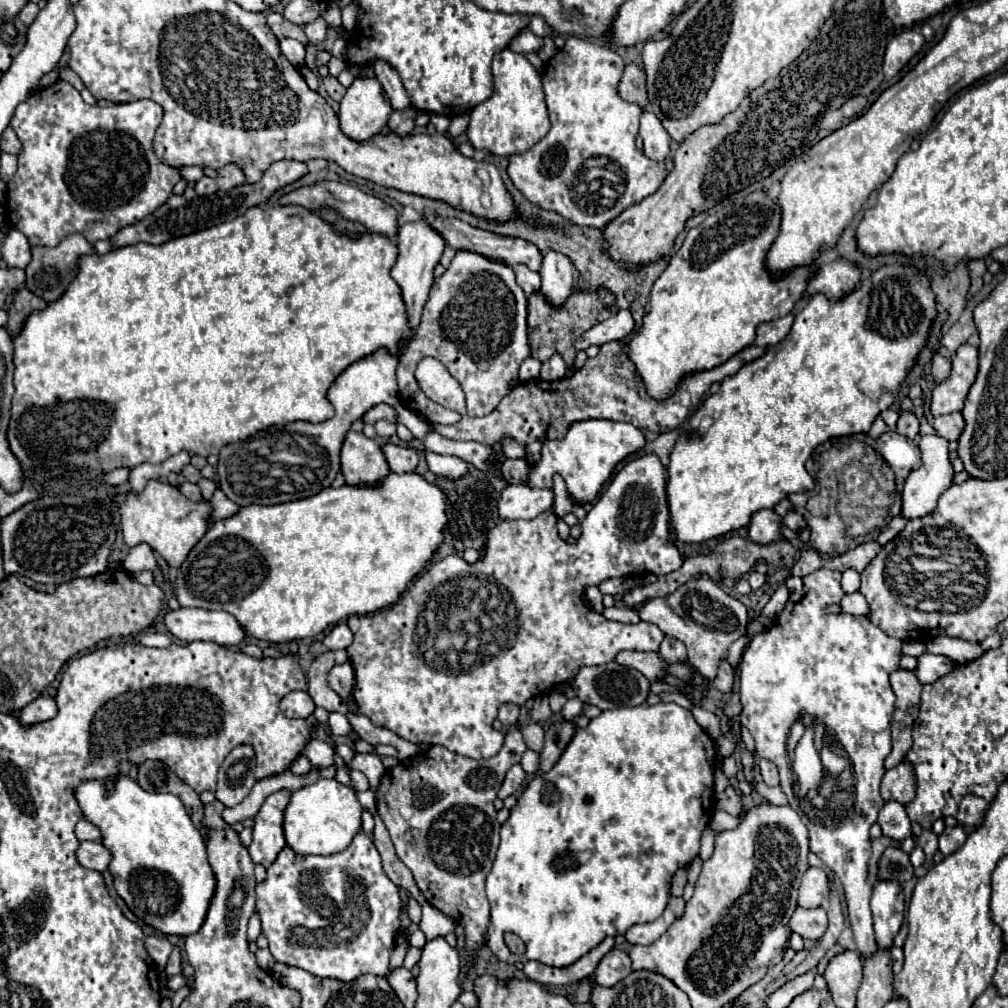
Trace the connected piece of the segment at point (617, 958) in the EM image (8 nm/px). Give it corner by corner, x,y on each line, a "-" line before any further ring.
612,949
610,953
606,953
594,971
596,983
602,987
612,987
630,973
632,973
632,961
628,953
620,949

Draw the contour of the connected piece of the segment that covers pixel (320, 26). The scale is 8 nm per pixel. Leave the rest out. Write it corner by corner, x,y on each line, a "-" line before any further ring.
318,17
314,23
304,25
304,33
306,33
306,37
308,37
308,41
312,45
318,45
318,43
322,43
326,39
326,29
328,29
328,25
324,23
322,17

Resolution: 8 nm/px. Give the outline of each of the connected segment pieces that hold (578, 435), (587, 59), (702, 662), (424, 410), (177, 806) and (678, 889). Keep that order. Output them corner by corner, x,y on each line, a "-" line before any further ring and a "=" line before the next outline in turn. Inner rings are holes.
590,419
590,421
578,421
574,423
564,439
558,441
544,441
542,447
542,461
536,463
530,469
530,487
550,487
554,473
560,473
566,481
570,499
574,503
590,503
598,497
602,485
612,475
614,467
632,455
634,451
640,451
646,445
644,433
634,427
632,423
616,423
616,421
604,421
604,419
=
568,37
564,49
548,61
542,85
552,127
530,151
512,155
508,163
508,177
530,203
540,209
556,211
576,225
602,229
626,207
652,195
662,185
668,175
664,161
648,159
634,145
642,109
618,95
618,81
624,67
616,51
598,41
580,37
-
590,157
608,157
620,167
624,193
616,197
612,207
604,207
600,197
586,193
584,183
576,183
580,167
=
698,577
690,579
664,599
648,599
640,609
640,619
654,623
666,635
680,639
688,649
688,661
694,671
712,681
720,661
726,659
728,647
746,635
748,611
740,599
724,593
710,577
=
458,251
446,273
434,281
416,337
398,359
396,379
402,405
434,425
452,425
460,419
458,411
428,399
414,377
418,361
434,357
444,363
450,375
462,385
466,393
466,413
470,417
484,417
494,411
502,397
510,393
510,383
518,377
522,361
530,355
526,303
526,295
516,283
512,267
474,251
=
124,773
118,775
112,791
106,791
102,781
82,783
76,789
76,799
84,811
84,817
100,827
102,843
112,851
110,873
114,877
114,887
130,911
166,935
196,933
202,927
210,899
214,897
214,871
208,863
204,839
182,807
182,801
170,793
148,793
=
678,869
674,873
674,879
672,879
672,895
674,897
680,897
684,885
686,885
686,869

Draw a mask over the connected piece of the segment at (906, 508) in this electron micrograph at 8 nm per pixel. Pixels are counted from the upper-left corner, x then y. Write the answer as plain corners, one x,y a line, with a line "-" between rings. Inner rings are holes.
922,435
918,441
920,453
922,453
922,465
914,471
910,471
904,489
902,489
902,515
906,519
924,517
930,515
936,509
936,501
950,485
954,485
954,467
950,461
950,447
948,439
940,435

